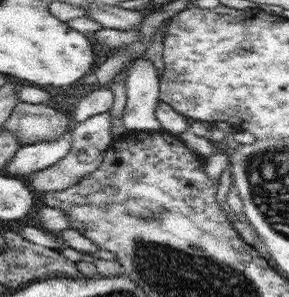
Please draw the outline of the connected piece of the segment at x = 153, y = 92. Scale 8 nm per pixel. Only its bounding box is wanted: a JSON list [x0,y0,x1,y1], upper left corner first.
[123,56,164,132]

